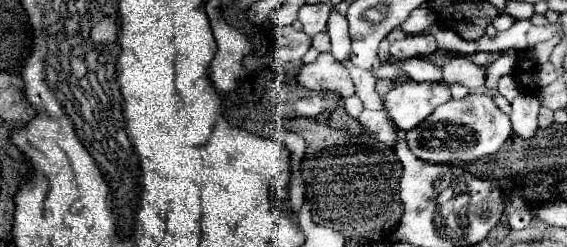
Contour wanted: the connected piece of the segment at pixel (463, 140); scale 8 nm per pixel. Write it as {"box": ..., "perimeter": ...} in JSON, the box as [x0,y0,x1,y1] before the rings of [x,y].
{"box":[406,94,512,164],"perimeter":[[[468,94],[462,100],[450,100],[438,106],[438,110],[434,110],[434,114],[430,114],[430,118],[422,122],[422,126],[416,126],[406,134],[408,134],[410,150],[414,150],[414,156],[420,160],[436,162],[436,164],[456,162],[456,160],[470,162],[496,154],[512,134],[512,122],[494,104],[492,96]]]}

